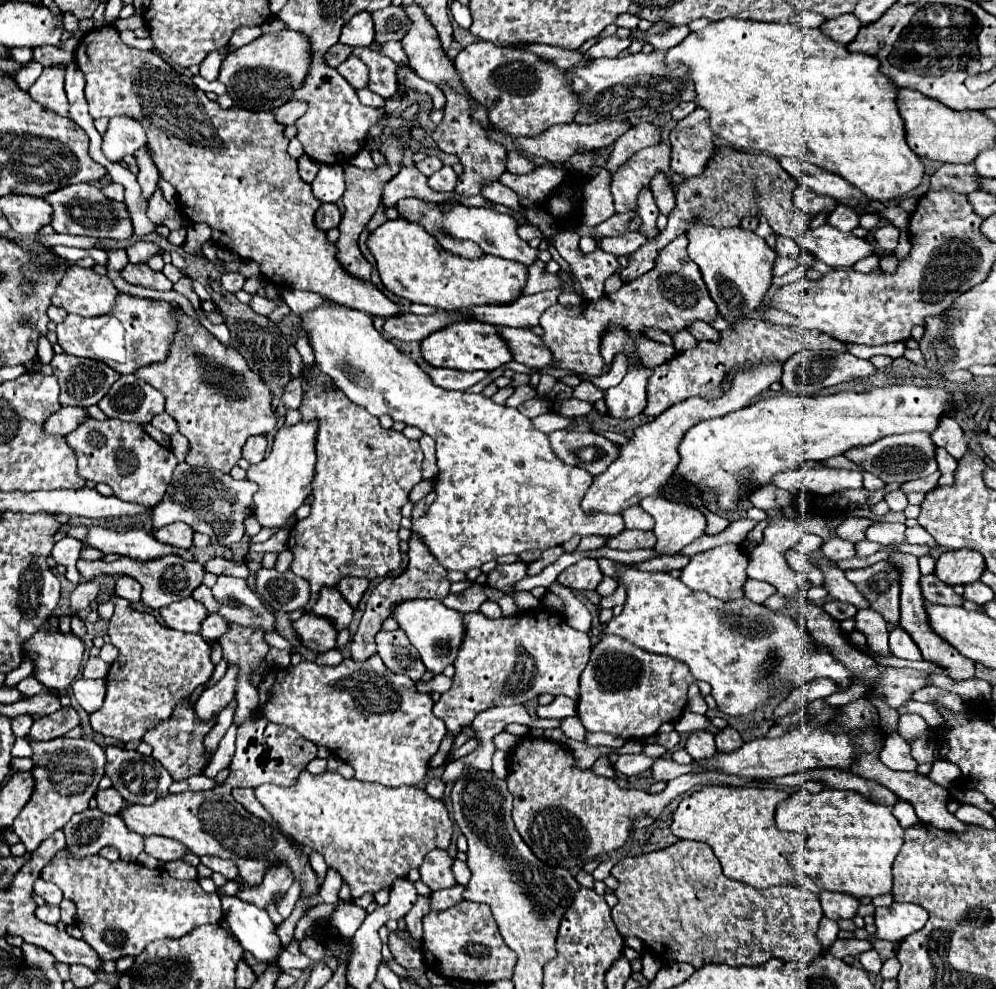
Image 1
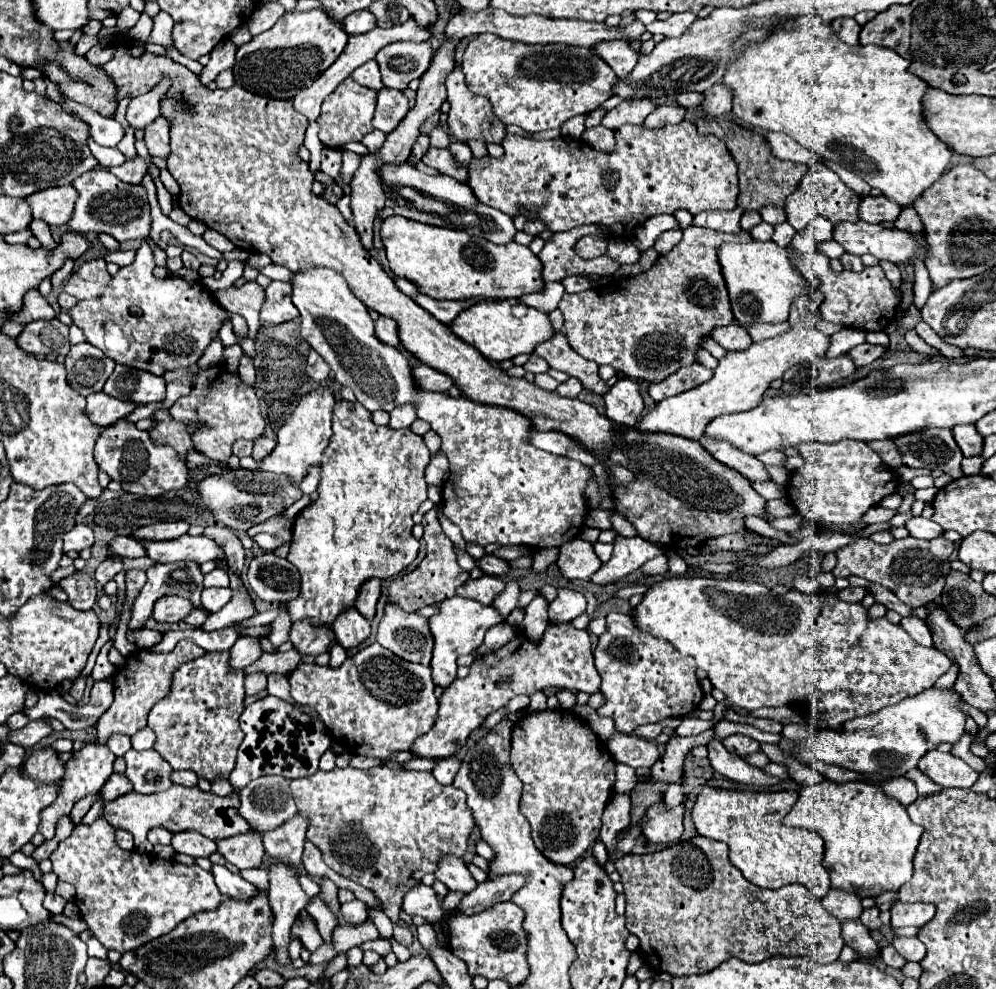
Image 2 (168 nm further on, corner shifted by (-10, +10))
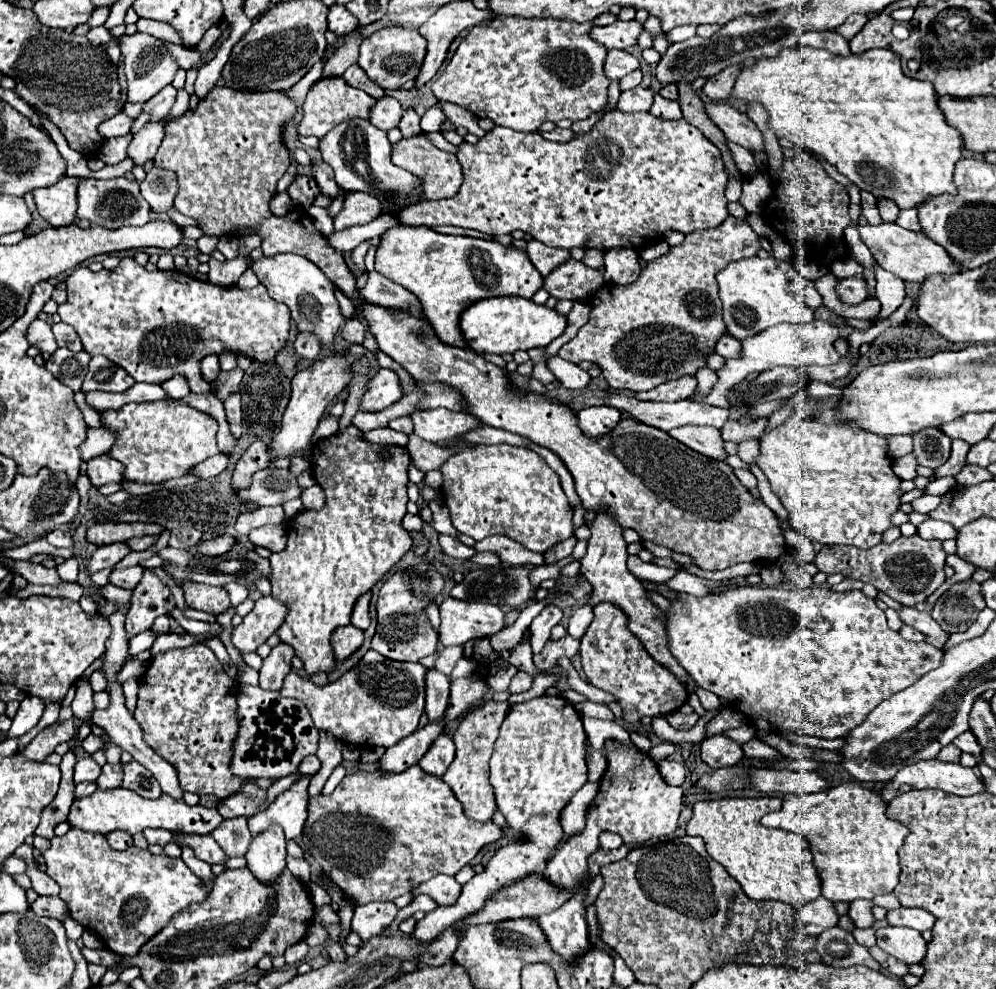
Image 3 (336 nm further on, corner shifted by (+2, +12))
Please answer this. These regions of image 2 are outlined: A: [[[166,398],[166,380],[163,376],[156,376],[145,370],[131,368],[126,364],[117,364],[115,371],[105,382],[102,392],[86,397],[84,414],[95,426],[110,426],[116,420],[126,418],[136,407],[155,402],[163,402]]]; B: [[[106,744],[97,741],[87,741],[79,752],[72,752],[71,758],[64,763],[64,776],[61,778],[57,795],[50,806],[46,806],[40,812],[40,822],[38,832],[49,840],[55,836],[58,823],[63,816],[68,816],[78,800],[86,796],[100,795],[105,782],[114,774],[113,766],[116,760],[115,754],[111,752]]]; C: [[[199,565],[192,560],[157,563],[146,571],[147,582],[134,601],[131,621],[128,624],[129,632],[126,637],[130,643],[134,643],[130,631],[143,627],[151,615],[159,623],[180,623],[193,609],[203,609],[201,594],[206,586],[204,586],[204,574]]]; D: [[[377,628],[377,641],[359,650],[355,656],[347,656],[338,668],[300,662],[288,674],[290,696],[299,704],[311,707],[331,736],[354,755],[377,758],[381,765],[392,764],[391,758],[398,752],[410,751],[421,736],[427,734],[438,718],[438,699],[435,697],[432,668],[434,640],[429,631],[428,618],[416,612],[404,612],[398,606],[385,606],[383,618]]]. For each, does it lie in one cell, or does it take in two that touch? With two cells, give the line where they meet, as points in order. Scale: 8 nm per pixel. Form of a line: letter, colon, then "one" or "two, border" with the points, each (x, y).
A: two, border (102, 392), (104, 391), (116, 399), (129, 401), (136, 406)
B: one
C: two, border (194, 608), (186, 597), (178, 594), (167, 594), (163, 595), (154, 604), (152, 615)
D: two, border (376, 642), (405, 660), (429, 666)

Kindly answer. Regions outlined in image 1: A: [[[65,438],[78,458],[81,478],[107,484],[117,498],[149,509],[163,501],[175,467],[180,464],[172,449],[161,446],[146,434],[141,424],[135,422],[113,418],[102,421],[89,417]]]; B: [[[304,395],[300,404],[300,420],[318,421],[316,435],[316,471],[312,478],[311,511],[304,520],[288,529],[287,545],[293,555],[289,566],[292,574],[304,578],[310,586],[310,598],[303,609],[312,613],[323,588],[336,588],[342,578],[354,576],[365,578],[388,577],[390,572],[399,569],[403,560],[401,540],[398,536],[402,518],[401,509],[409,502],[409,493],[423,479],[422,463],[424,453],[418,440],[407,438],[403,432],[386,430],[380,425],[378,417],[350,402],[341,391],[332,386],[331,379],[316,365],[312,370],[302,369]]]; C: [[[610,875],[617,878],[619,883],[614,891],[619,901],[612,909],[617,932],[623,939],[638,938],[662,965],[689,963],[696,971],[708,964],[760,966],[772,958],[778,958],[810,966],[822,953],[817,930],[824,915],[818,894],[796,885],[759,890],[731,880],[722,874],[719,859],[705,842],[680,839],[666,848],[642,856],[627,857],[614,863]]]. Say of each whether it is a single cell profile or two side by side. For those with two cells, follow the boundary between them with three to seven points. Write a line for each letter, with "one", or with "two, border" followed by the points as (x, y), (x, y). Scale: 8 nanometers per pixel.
A: one
B: one
C: one

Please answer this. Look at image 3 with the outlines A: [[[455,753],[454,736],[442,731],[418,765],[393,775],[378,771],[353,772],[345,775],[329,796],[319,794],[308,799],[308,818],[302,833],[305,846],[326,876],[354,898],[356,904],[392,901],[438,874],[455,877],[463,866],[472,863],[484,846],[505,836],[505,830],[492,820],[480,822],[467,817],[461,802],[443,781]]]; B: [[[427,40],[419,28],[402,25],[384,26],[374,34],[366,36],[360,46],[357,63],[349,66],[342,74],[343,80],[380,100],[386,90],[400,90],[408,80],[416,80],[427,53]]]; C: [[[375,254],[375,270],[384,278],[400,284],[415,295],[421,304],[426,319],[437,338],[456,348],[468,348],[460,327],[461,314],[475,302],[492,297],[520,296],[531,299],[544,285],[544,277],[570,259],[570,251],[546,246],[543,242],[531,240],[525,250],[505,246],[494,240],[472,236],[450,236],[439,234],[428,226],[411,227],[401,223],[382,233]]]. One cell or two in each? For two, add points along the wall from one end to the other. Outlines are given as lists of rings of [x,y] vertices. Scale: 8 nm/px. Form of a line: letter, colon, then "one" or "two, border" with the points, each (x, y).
A: two, border (417, 765), (429, 773), (442, 777)
B: two, border (356, 64), (370, 77), (383, 91)
C: two, border (524, 250), (530, 263), (543, 277)

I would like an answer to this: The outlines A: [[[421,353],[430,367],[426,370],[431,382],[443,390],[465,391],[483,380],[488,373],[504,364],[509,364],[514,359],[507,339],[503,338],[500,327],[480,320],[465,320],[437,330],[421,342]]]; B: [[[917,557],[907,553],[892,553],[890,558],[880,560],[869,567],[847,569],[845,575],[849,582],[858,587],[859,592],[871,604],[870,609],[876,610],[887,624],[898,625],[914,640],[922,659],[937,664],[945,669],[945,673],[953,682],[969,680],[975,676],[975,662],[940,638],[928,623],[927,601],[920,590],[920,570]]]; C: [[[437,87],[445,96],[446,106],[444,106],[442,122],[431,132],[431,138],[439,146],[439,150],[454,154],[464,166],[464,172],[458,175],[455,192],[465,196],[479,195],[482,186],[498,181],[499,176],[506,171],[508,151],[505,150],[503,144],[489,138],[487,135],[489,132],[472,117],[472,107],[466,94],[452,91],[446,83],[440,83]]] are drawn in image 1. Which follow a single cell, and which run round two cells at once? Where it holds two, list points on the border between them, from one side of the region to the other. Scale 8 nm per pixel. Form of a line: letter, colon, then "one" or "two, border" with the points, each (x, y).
A: two, border (430, 367), (441, 366), (467, 371), (483, 369), (487, 373)
B: two, border (888, 559), (899, 572), (898, 624)
C: one

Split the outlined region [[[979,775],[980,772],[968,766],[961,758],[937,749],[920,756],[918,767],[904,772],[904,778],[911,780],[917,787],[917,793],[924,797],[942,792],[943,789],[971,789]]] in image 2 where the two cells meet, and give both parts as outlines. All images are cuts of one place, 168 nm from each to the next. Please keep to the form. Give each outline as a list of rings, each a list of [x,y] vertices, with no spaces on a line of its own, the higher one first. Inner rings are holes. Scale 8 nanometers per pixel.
[[[937,749],[929,750],[920,756],[918,767],[934,784],[940,784],[943,789],[971,789],[980,777],[980,772],[968,766],[961,758]]]
[[[919,767],[904,772],[904,778],[911,780],[915,784],[915,787],[917,787],[917,793],[924,797],[932,796],[932,794],[942,792],[943,790],[940,784],[934,784],[933,780],[927,774],[919,770]]]

